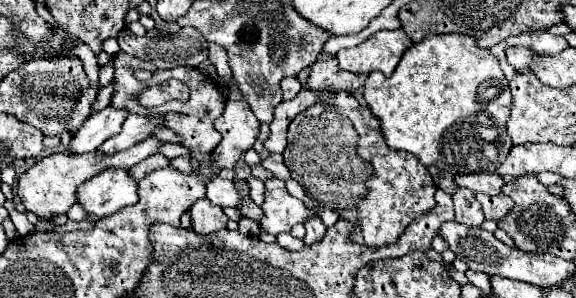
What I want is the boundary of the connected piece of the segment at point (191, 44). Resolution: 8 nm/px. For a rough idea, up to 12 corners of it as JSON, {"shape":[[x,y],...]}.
{"shape":[[194,27],[162,37],[136,37],[124,28],[124,53],[160,69],[198,67],[208,41]]}

